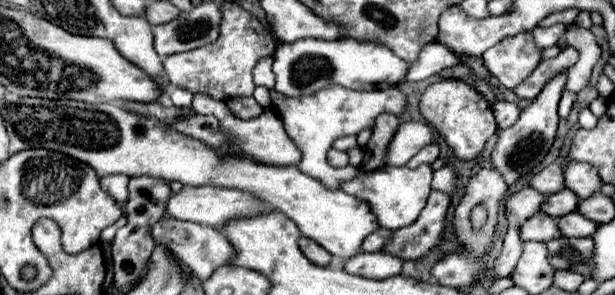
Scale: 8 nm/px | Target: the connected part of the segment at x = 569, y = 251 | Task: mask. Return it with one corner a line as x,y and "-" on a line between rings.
566,238
546,242
550,250
552,266
558,270
572,270
586,278
592,276
592,256
594,240
592,238

